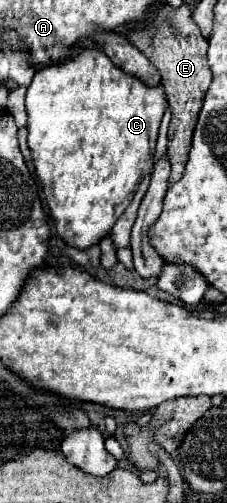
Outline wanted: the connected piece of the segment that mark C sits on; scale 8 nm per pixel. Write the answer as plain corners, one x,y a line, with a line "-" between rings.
80,50
78,56
66,60
66,62
60,62
60,64
52,64
52,66
46,66
42,70
38,70
35,73
31,84
27,88
25,107
28,114
28,120
26,128
28,130
28,148
32,152
32,162
34,162
34,168
36,168
36,176
42,184
42,190
44,190
44,196
46,196
46,206
48,206
48,212
56,224
56,232
58,232
58,238
64,240
66,246
74,246
74,248
90,248
94,244
98,244
102,238
110,236
112,232
112,226
116,224
116,220
122,216
122,212
126,210
126,206
132,202
142,178
152,170
154,166
154,142
158,138
158,128
160,128
160,120
162,120
162,114
166,110
166,96
164,96
164,88
162,86
156,86
156,88
146,88
136,76
128,76
124,74
120,68
116,68
108,56
104,56
100,50

